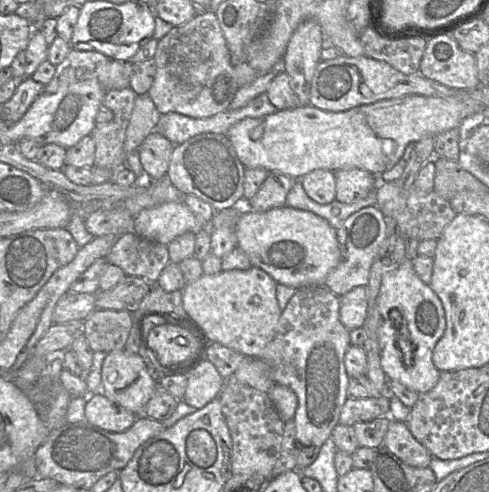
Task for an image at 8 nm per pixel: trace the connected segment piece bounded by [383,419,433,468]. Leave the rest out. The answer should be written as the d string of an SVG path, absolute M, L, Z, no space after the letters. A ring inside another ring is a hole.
M391 420L383 445L405 464L416 467L429 467L433 456L419 443L408 428L407 423Z

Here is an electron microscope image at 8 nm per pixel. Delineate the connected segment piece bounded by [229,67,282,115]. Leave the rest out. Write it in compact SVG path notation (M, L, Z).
M276 67L268 74L262 75L253 82L240 87L231 104L229 105L229 109L239 109L252 100L253 104L257 102L258 108L261 106L261 102L263 101L262 107L258 109L260 112L271 115L279 111L270 102L266 91L272 80L278 75L280 71L282 71L282 67Z

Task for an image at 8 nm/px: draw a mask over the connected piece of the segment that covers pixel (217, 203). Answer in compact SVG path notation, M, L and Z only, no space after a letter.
M202 133L174 146L166 177L184 195L198 197L217 212L230 207L242 207L244 173L245 167L226 135Z

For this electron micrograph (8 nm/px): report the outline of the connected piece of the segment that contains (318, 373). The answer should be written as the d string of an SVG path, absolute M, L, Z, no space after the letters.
M324 285L298 288L281 313L273 339L257 357L272 368L275 384L290 388L297 396L293 420L298 471L316 460L322 445L337 426L342 407L349 397L350 377L345 369L344 356L351 345L350 330L341 322L339 310L340 296Z

